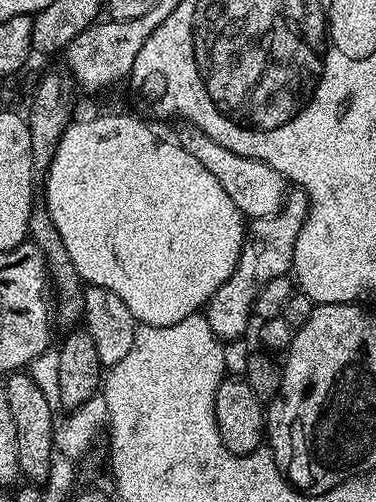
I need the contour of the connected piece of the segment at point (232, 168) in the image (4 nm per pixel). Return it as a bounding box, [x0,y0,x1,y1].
[179,126,287,220]

